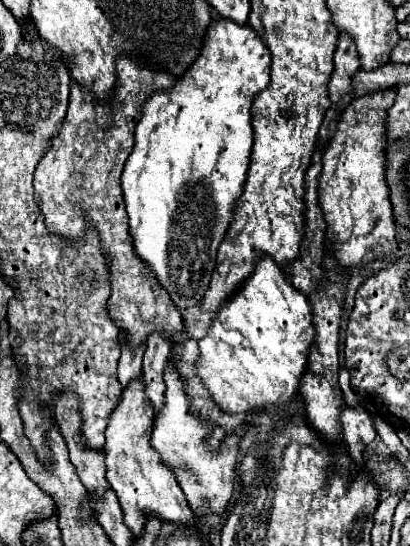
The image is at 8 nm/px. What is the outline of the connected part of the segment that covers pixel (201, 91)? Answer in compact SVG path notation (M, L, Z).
M215 19L215 21L211 21L211 29L207 29L207 41L203 43L203 53L199 53L199 57L195 59L195 65L191 65L191 69L187 69L187 73L171 89L155 91L141 109L141 119L135 129L135 147L133 147L133 153L129 155L129 159L125 161L123 175L121 175L121 187L123 187L127 213L129 213L129 229L131 229L129 233L133 237L137 255L155 271L159 283L167 289L167 293L171 295L173 303L179 309L193 307L193 305L201 303L205 291L209 289L211 265L213 265L213 259L217 259L217 249L225 237L225 229L229 229L229 211L235 209L235 199L243 191L243 181L247 177L247 165L249 165L249 155L251 155L251 147L253 147L251 105L253 105L253 99L257 97L257 93L269 85L269 65L271 65L271 53L265 47L263 39L249 25L237 25L235 21L229 21L229 19Z

